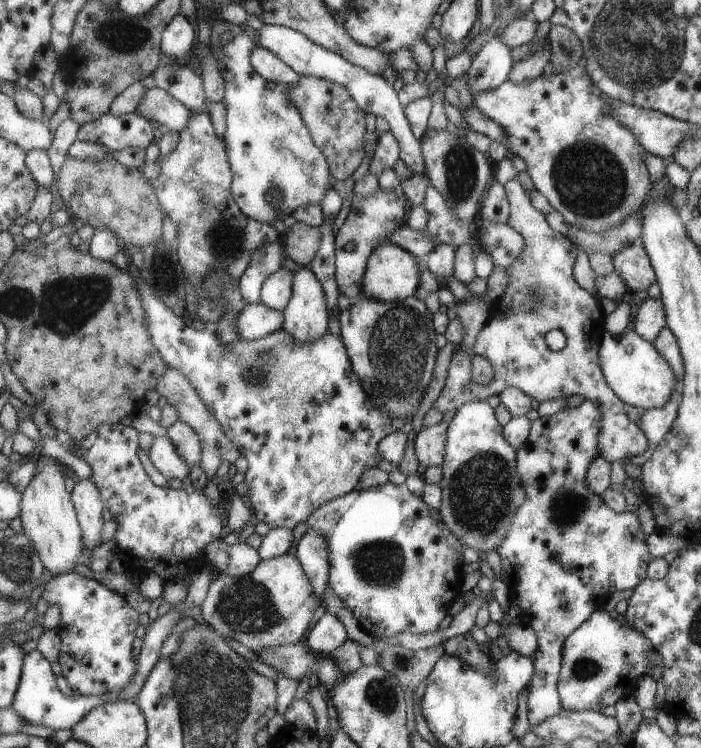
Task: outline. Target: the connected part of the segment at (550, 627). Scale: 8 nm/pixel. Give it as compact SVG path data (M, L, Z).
M583 399L583 401L575 408L569 408L567 410L561 409L550 416L538 417L530 423L527 438L517 449L518 477L521 479L522 488L526 497L515 511L514 516L511 517L510 529L507 531L506 537L494 548L500 558L500 563L504 570L502 582L505 583L508 588L508 598L510 599L510 603L519 606L521 609L519 615L520 624L531 627L535 631L536 641L538 642L534 652L534 658L532 659L533 674L526 684L526 688L529 691L529 698L527 699L527 720L530 724L530 728L537 726L546 718L555 716L562 708L561 699L557 696L557 692L555 692L555 680L558 680L557 672L560 672L559 656L562 656L562 654L559 654L559 650L562 650L562 646L567 636L577 629L591 613L599 608L606 600L607 596L610 596L613 592L619 592L619 590L631 590L634 586L637 586L639 582L646 577L645 569L647 568L648 562L652 560L651 555L649 555L647 543L645 543L647 536L641 531L637 515L626 509L620 513L611 510L610 507L602 501L600 495L591 492L586 486L586 470L589 468L590 462L594 460L598 452L597 436L601 433L601 422L602 414L598 409L598 406L590 400Z

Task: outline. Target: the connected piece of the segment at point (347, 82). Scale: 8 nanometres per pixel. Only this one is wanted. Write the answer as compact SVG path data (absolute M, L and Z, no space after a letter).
M263 24L257 31L257 36L258 40L255 41L255 46L269 49L296 75L324 78L329 82L335 82L336 85L346 86L347 90L350 90L351 98L354 98L355 102L362 107L364 113L368 113L372 118L380 116L387 121L389 132L395 137L398 144L399 159L405 163L410 176L425 176L419 140L410 131L410 124L402 111L403 106L398 101L398 92L393 89L392 84L387 83L380 74L369 74L364 68L351 64L338 54L316 45L295 29L288 29L281 25Z

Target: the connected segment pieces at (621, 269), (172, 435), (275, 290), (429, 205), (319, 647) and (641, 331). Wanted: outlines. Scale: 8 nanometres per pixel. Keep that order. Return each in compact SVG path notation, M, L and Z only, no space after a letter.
M640 242L625 247L611 257L614 272L621 277L627 290L639 292L639 290L646 290L653 282L656 282L648 254Z
M183 421L171 423L165 432L166 437L173 443L176 453L190 468L200 461L200 442L195 431Z
M281 266L263 281L258 300L266 307L282 311L291 293L292 272Z
M429 180L422 207L428 214L424 231L430 234L434 243L450 244L455 250L459 245L469 242L471 237L467 226L460 223L449 207L445 206L442 194L435 190Z
M327 612L308 630L307 638L303 642L317 653L329 655L347 640L343 623L335 615Z
M660 298L644 299L637 308L633 330L641 337L651 342L657 333L665 328L666 318Z

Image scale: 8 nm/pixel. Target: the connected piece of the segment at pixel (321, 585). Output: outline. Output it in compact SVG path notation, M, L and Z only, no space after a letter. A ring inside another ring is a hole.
M307 529L295 546L295 555L310 579L314 595L321 600L323 589L328 586L328 550L325 537L316 530Z

